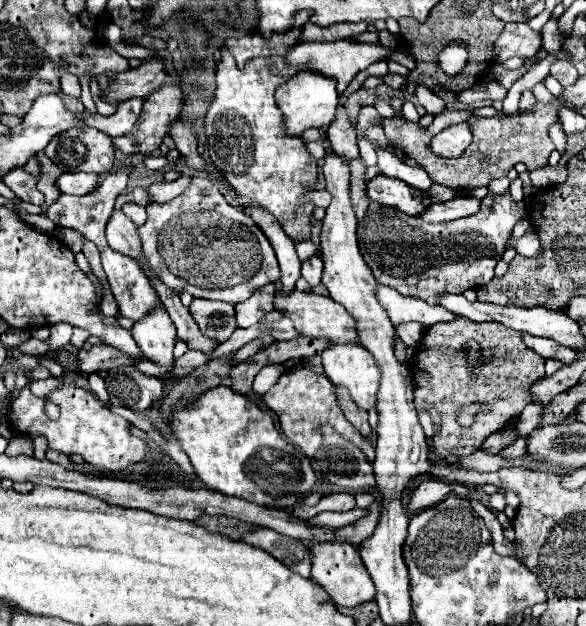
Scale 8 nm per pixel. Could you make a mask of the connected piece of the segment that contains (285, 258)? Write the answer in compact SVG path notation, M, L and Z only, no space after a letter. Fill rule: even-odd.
M228 186L228 190L230 190L230 196L234 198L234 202L238 206L242 206L248 216L254 218L254 222L264 230L266 238L270 240L270 244L272 244L272 248L276 252L276 258L280 262L280 272L282 272L282 278L280 278L280 284L282 284L280 296L288 296L294 290L296 280L300 278L300 260L296 256L294 242L286 236L286 232L278 226L278 222L266 210L262 210L260 206L256 206L252 200L240 198L230 186Z

